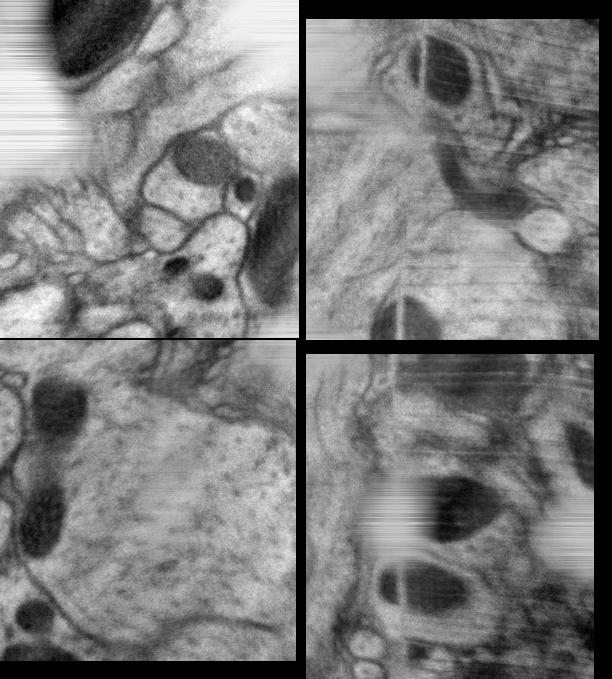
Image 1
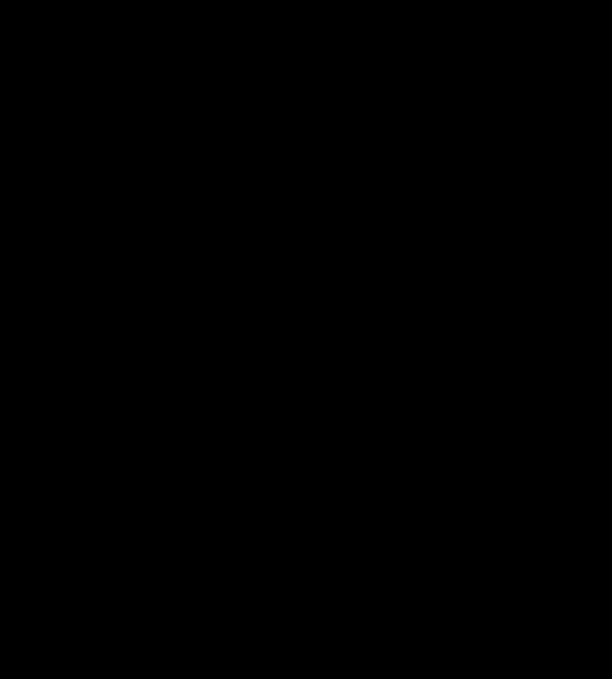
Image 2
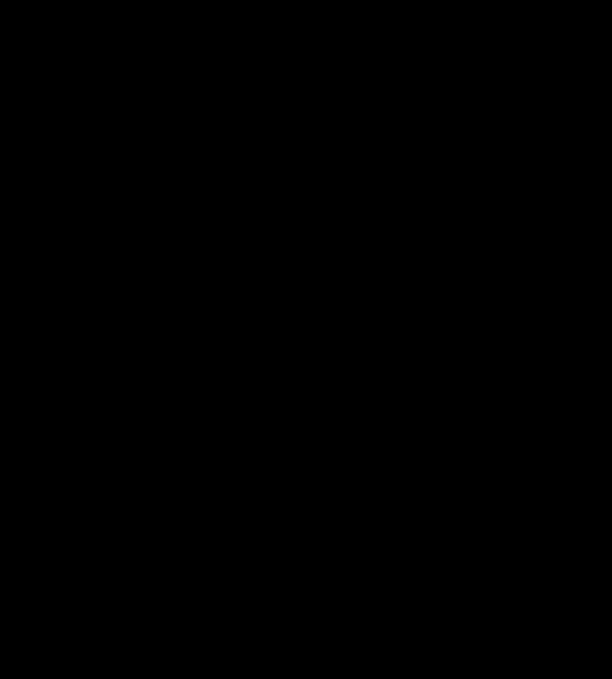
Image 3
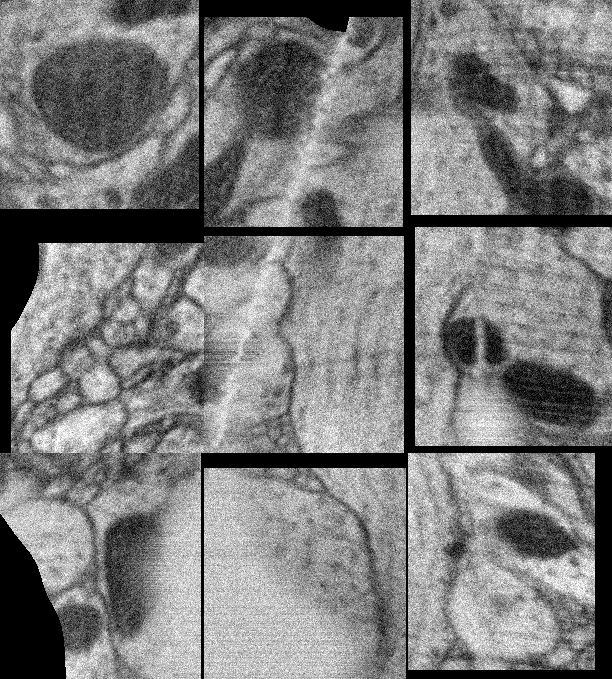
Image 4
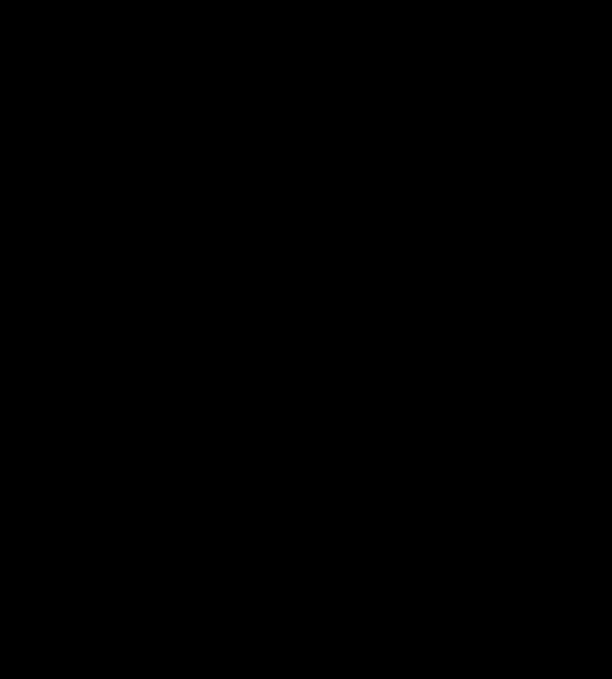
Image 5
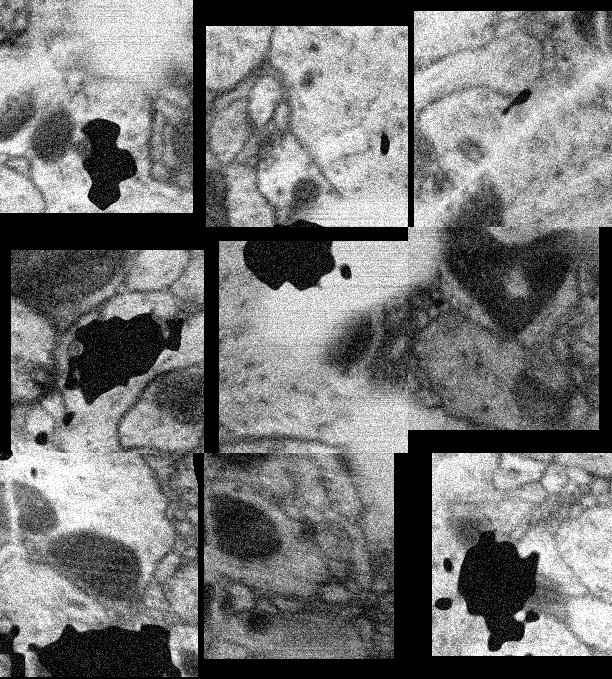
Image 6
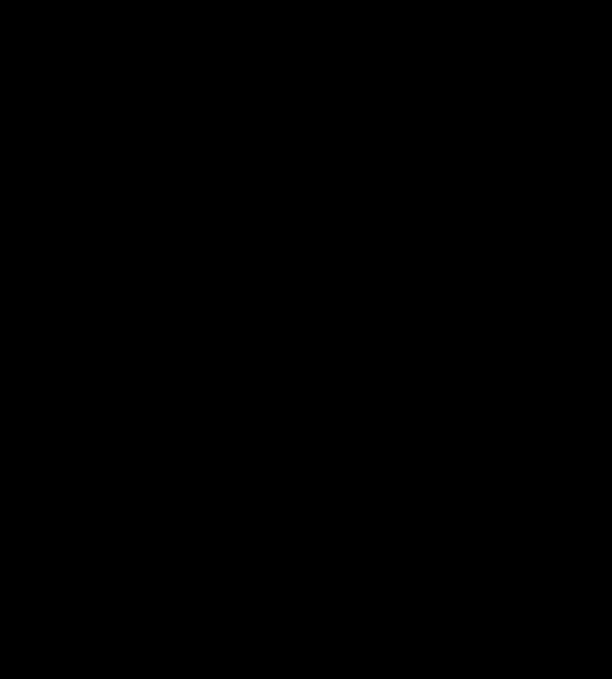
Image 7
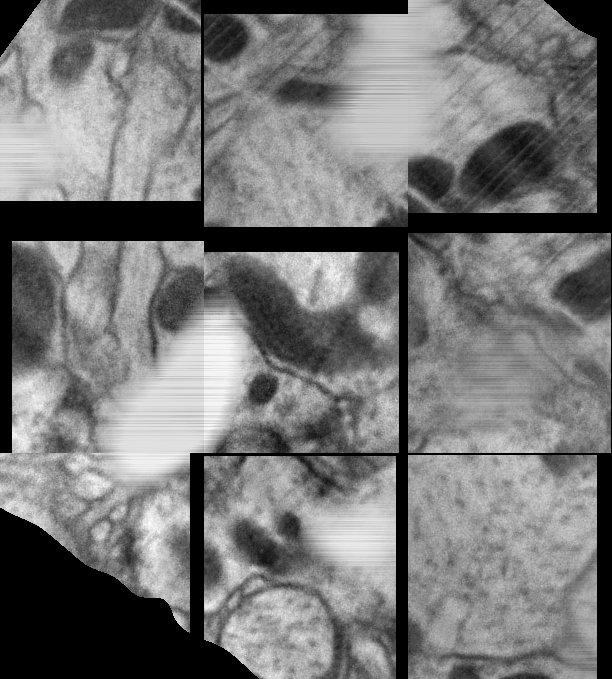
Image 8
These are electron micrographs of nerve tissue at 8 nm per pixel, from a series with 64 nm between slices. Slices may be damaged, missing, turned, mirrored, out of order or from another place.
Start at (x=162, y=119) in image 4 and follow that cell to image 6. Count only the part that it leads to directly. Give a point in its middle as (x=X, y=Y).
(x=161, y=263)

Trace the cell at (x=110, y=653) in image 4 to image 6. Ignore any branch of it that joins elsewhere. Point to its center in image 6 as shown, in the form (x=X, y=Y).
(x=264, y=98)

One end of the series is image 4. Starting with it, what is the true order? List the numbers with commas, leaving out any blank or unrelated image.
4, 1, 8, 6

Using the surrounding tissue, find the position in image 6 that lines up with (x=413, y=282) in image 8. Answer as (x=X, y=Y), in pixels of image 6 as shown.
(x=545, y=293)

